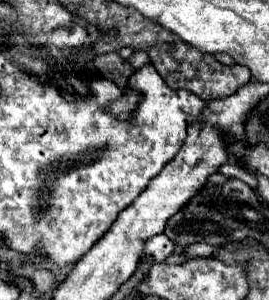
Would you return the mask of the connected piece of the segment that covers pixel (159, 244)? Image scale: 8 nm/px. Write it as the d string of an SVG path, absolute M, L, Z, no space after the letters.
M165 234L149 238L149 242L145 244L145 254L151 254L155 258L155 262L165 260L167 256L173 254L173 250L169 250L169 238Z

